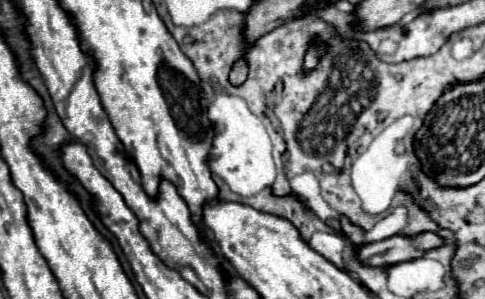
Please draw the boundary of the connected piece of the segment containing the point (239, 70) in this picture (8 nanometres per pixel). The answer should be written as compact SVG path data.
M237 61L231 71L231 83L241 85L245 79L247 79L247 65L245 65L245 61Z

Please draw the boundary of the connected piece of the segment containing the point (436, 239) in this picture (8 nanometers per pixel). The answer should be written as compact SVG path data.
M419 233L415 237L407 235L395 235L383 241L367 243L361 247L359 257L365 265L375 267L391 267L403 261L411 261L421 257L423 253L443 245L443 239L437 233Z

